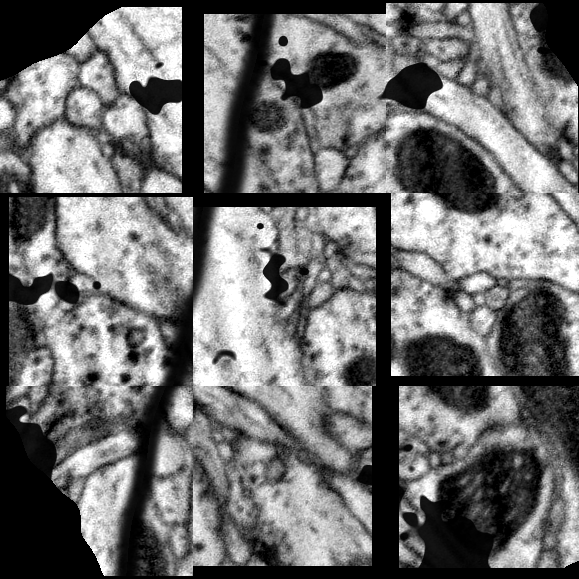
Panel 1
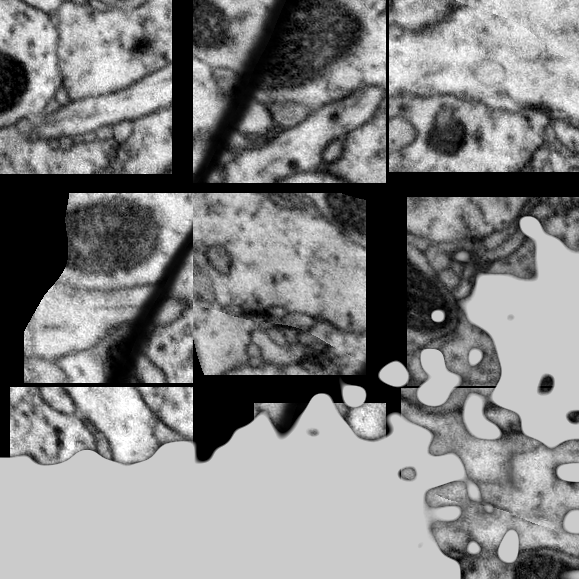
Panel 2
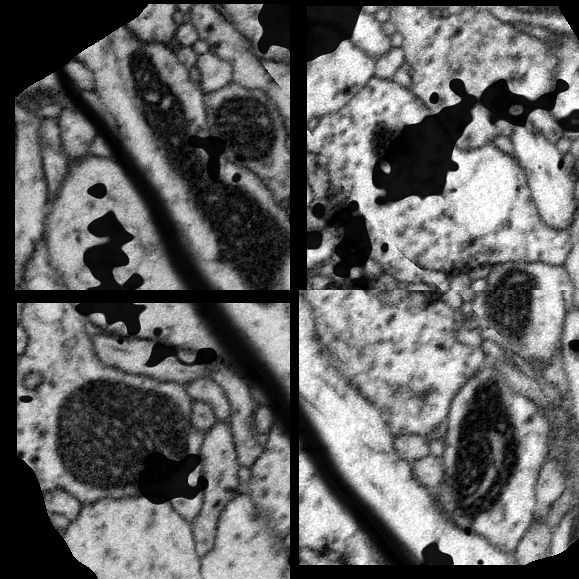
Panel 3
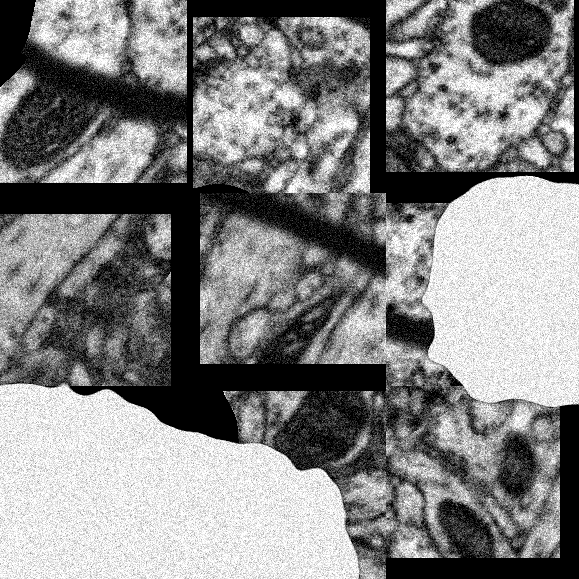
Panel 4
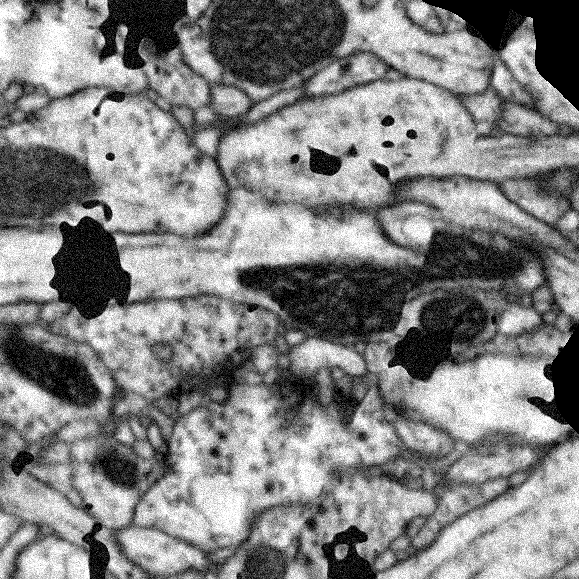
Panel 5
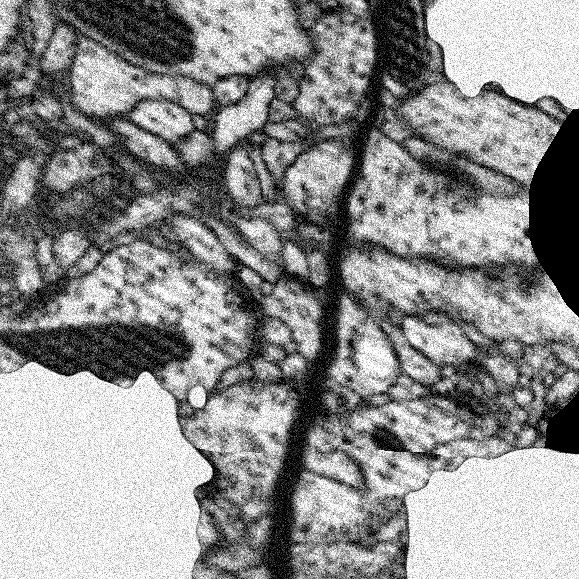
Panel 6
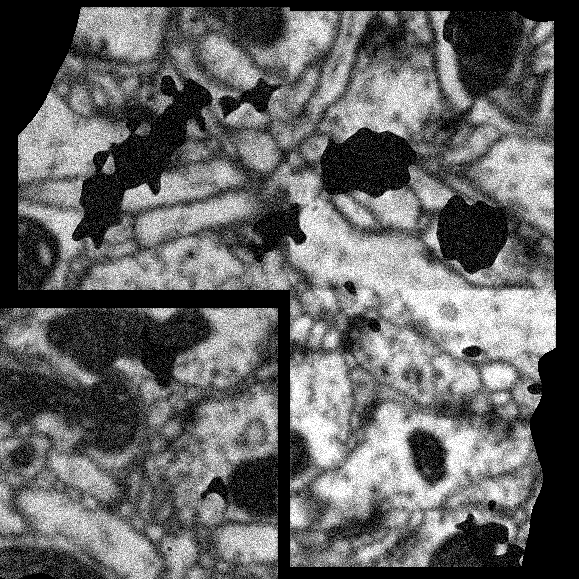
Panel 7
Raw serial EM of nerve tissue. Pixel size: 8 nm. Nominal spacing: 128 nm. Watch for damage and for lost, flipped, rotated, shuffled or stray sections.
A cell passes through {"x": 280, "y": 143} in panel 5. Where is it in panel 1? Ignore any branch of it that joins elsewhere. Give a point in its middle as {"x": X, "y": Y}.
{"x": 107, "y": 231}

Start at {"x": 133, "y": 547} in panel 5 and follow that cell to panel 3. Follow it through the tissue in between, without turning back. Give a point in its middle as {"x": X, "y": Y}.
{"x": 551, "y": 185}

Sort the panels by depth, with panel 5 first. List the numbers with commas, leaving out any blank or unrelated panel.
5, 3, 2, 1, 7, 6, 4

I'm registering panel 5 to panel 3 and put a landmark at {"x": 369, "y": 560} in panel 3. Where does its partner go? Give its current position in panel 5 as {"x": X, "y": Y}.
{"x": 1, "y": 139}

